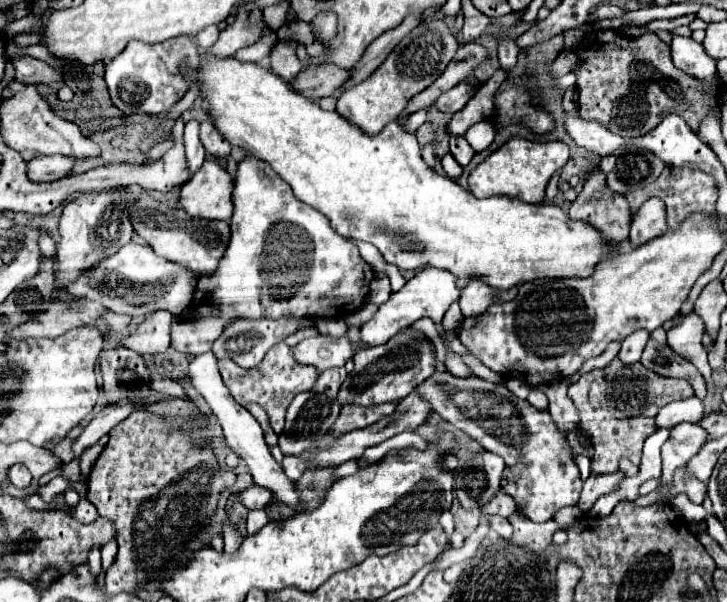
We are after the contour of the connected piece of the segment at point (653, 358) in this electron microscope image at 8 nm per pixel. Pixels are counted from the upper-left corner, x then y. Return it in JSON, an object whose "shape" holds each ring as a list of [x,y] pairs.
{"shape":[[[649,340],[643,350],[641,364],[659,376],[685,378],[693,386],[695,396],[705,398],[705,380],[701,372],[691,362],[687,362],[677,352],[673,352],[669,346],[661,346],[655,340]]]}

